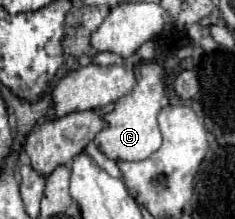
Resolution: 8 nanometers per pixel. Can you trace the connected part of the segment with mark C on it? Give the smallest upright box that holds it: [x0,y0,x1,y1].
[94,64,168,160]

